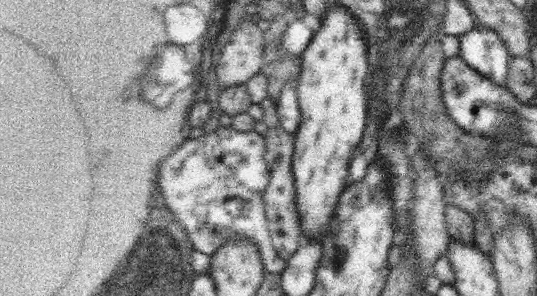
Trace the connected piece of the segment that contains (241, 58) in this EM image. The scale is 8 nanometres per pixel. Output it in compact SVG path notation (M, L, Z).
M246 17L239 26L231 33L227 45L219 50L219 58L215 64L215 72L221 88L246 84L255 76L264 61L264 32L258 23Z

